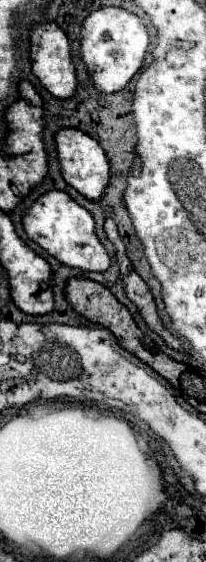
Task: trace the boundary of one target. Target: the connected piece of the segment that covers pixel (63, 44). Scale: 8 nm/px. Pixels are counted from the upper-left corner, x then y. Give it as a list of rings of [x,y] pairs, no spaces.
[[[37,25],[31,35],[31,65],[41,85],[59,99],[77,91],[77,71],[71,59],[67,35],[55,25]]]

